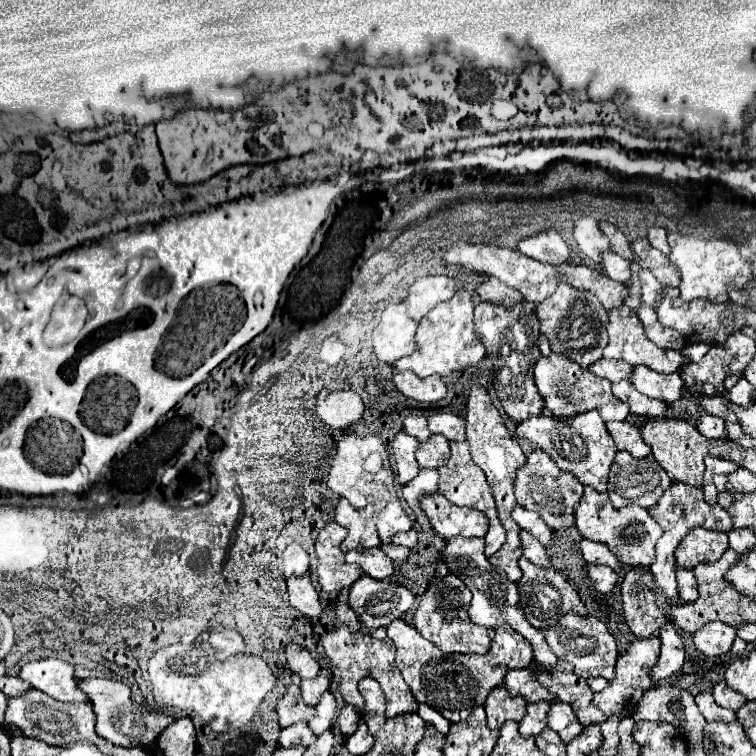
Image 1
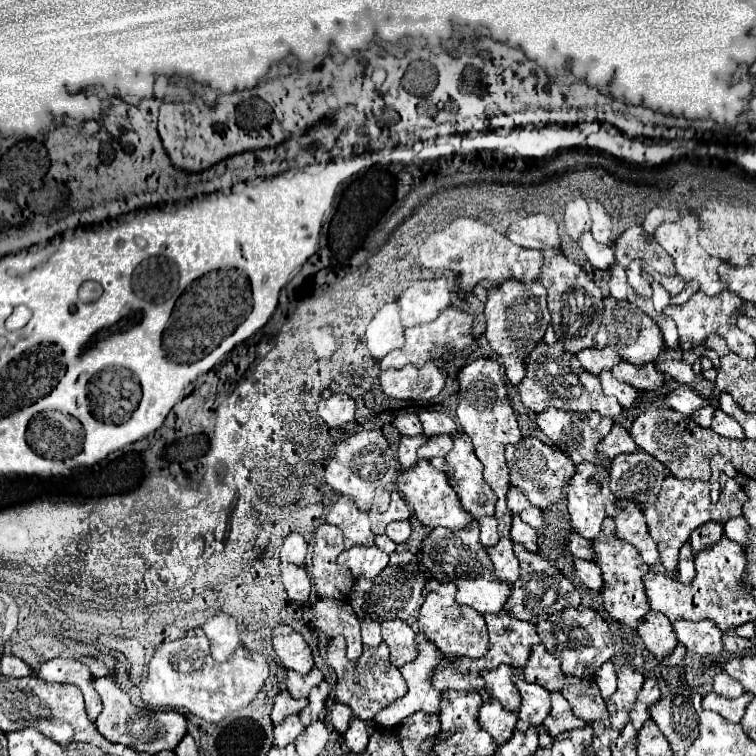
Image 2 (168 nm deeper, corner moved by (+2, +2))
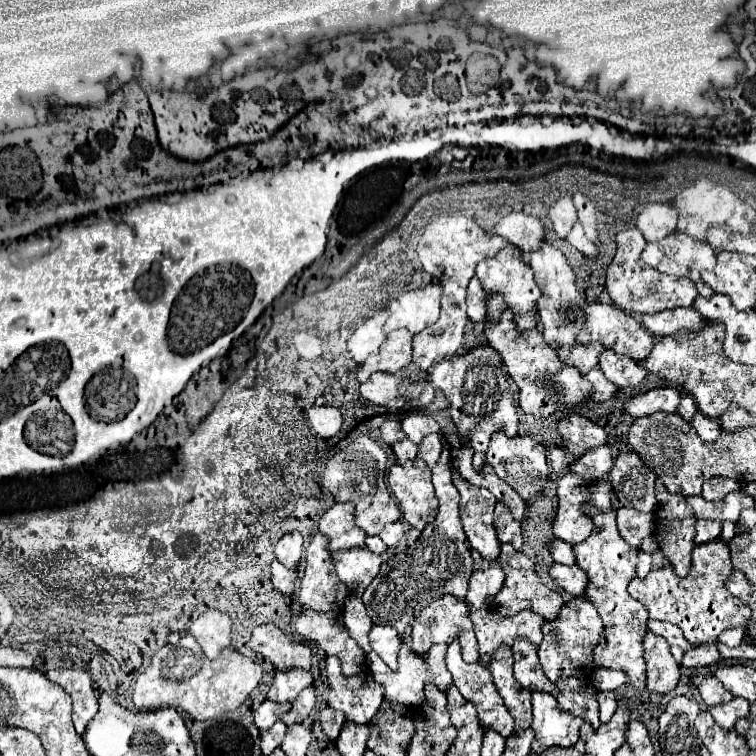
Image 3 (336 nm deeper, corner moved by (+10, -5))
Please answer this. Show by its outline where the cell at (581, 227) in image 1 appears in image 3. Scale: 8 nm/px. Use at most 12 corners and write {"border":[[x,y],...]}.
{"border":[[570,197],[548,207],[548,217],[560,239],[576,223],[576,209]]}

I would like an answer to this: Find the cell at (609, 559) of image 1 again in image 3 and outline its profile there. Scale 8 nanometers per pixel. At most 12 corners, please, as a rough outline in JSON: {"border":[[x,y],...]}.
{"border":[[554,539],[550,555],[556,563],[574,565],[572,545]]}

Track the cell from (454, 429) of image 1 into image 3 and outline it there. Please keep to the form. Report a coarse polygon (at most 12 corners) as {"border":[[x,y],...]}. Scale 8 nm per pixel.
{"border":[[408,413],[402,419],[406,437],[420,443],[440,425],[424,413]]}

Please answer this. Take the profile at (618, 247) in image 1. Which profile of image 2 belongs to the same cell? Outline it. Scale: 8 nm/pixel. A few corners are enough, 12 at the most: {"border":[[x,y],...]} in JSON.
{"border":[[588,200],[592,236],[596,242],[612,244],[612,220],[604,206]]}

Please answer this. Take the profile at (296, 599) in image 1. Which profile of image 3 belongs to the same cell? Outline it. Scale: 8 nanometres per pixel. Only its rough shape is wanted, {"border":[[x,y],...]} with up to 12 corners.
{"border":[[272,561],[272,583],[284,595],[296,591],[296,569]]}

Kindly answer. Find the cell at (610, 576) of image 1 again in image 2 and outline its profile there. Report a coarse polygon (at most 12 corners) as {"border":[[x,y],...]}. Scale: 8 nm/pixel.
{"border":[[574,560],[576,574],[590,590],[602,588],[602,572],[596,562]]}

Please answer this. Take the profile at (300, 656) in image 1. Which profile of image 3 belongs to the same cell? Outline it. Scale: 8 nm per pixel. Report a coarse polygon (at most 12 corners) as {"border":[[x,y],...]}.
{"border":[[272,623],[254,627],[248,645],[278,671],[310,669],[310,647]]}

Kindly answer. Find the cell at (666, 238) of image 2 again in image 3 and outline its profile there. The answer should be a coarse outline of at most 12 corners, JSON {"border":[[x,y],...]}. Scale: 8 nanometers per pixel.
{"border":[[674,231],[648,243],[642,261],[660,273],[698,281],[716,265],[708,243]]}

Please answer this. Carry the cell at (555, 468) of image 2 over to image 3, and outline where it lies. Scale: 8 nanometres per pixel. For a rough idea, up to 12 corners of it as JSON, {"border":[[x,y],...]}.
{"border":[[494,433],[486,461],[526,501],[548,483],[546,447]]}

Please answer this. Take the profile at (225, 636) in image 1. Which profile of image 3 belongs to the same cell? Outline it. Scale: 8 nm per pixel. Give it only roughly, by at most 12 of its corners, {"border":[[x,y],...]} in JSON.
{"border":[[208,609],[192,623],[206,657],[230,645],[232,621]]}

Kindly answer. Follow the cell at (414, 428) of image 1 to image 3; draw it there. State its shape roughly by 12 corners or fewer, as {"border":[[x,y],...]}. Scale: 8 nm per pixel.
{"border":[[386,419],[380,435],[388,445],[406,437],[400,421]]}

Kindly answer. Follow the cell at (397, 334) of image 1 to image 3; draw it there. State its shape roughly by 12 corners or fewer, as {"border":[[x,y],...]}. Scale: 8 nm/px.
{"border":[[378,311],[348,339],[356,363],[376,353],[386,335],[388,311]]}

